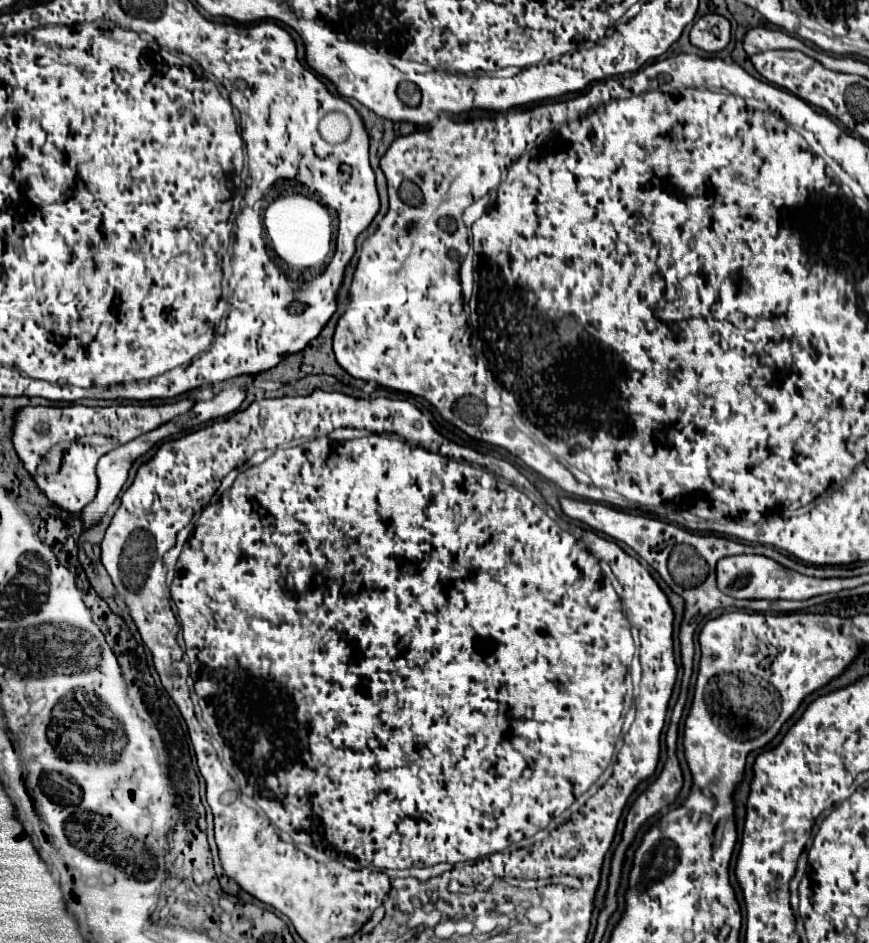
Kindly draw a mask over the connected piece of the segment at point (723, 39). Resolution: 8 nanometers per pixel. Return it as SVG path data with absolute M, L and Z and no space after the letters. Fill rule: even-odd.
M717 13L699 17L691 27L691 43L707 53L721 51L729 41L731 41L731 23Z

